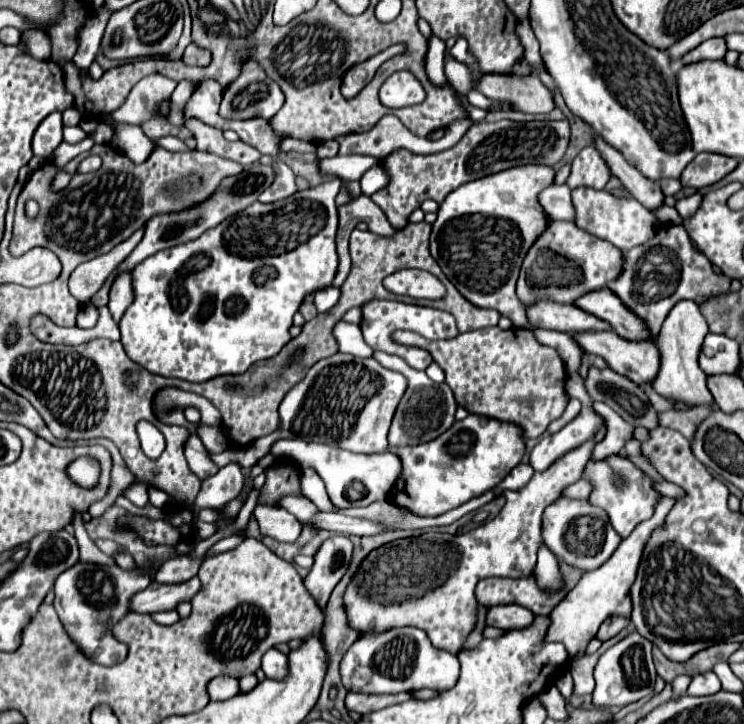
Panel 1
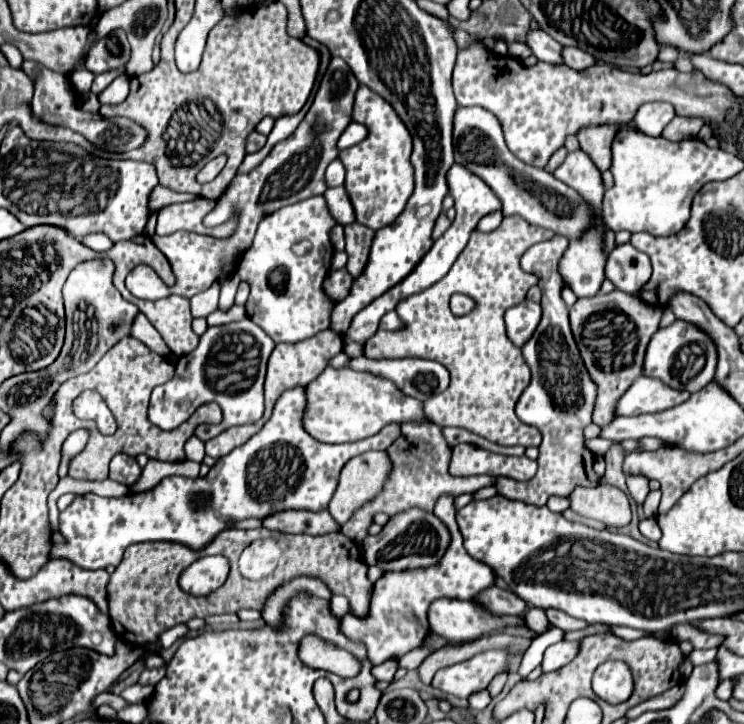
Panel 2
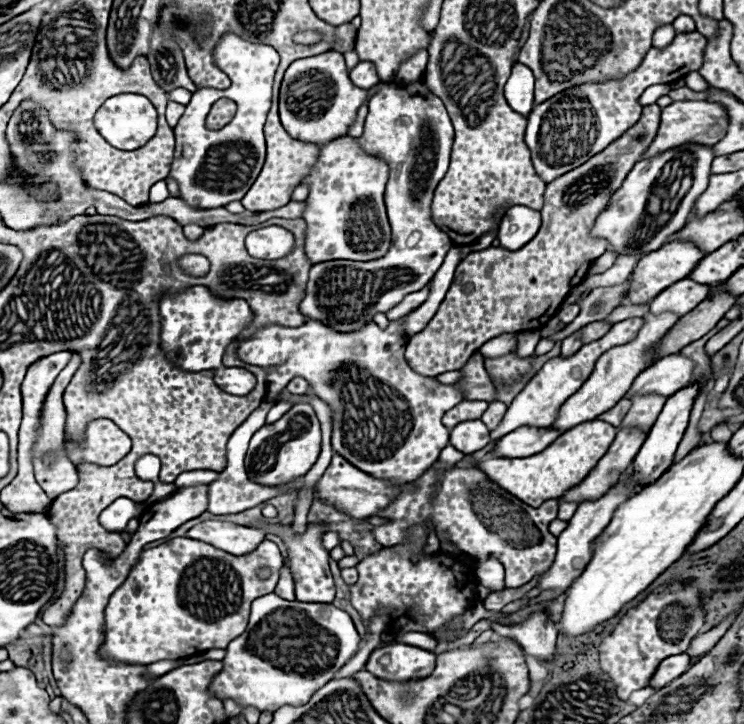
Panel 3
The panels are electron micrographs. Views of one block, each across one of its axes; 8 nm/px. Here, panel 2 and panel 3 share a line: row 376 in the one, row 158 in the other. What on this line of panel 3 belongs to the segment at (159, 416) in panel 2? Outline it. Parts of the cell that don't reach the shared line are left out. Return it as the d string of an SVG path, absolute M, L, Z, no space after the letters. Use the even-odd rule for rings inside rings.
M236 34L222 36L220 44L214 48L214 62L218 68L232 76L232 86L226 90L200 88L192 94L192 100L185 106L184 114L174 128L176 132L176 152L168 178L178 182L180 200L188 206L200 210L222 208L234 200L242 200L248 188L258 178L266 146L264 146L264 122L270 110L272 82L278 68L278 52L266 44L252 44ZM220 98L230 98L236 102L236 116L220 130L208 130L206 117L212 104ZM212 164L212 166L208 166Z

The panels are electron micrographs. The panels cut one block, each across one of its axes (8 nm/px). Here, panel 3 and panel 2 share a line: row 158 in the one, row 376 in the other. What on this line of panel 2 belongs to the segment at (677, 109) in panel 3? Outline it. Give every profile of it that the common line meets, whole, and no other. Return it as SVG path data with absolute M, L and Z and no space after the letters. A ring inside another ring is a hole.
M640 376L630 390L618 400L616 416L638 416L638 414L656 414L660 410L674 408L690 398L688 392L672 390L656 378Z

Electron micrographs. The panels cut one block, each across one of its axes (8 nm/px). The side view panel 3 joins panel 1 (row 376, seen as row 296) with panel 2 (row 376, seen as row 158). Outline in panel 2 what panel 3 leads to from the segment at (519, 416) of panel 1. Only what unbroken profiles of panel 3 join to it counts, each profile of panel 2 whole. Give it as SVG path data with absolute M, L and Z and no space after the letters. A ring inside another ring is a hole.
M614 290L610 294L596 294L592 298L580 298L570 308L570 328L582 362L598 386L598 398L594 402L592 422L606 426L614 418L614 406L618 398L632 386L632 382L642 374L642 360L652 334L658 330L662 310L648 306L632 294Z

